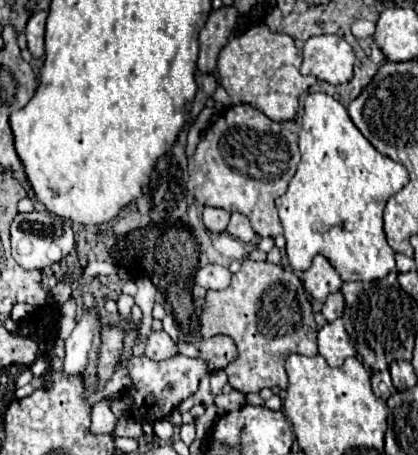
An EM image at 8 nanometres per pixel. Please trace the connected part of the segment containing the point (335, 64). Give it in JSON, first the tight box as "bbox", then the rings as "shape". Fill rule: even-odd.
{"bbox":[302,34,354,84],"shape":[[[336,34],[312,36],[302,52],[302,74],[312,74],[328,84],[342,84],[352,78],[354,50],[344,38]]]}

